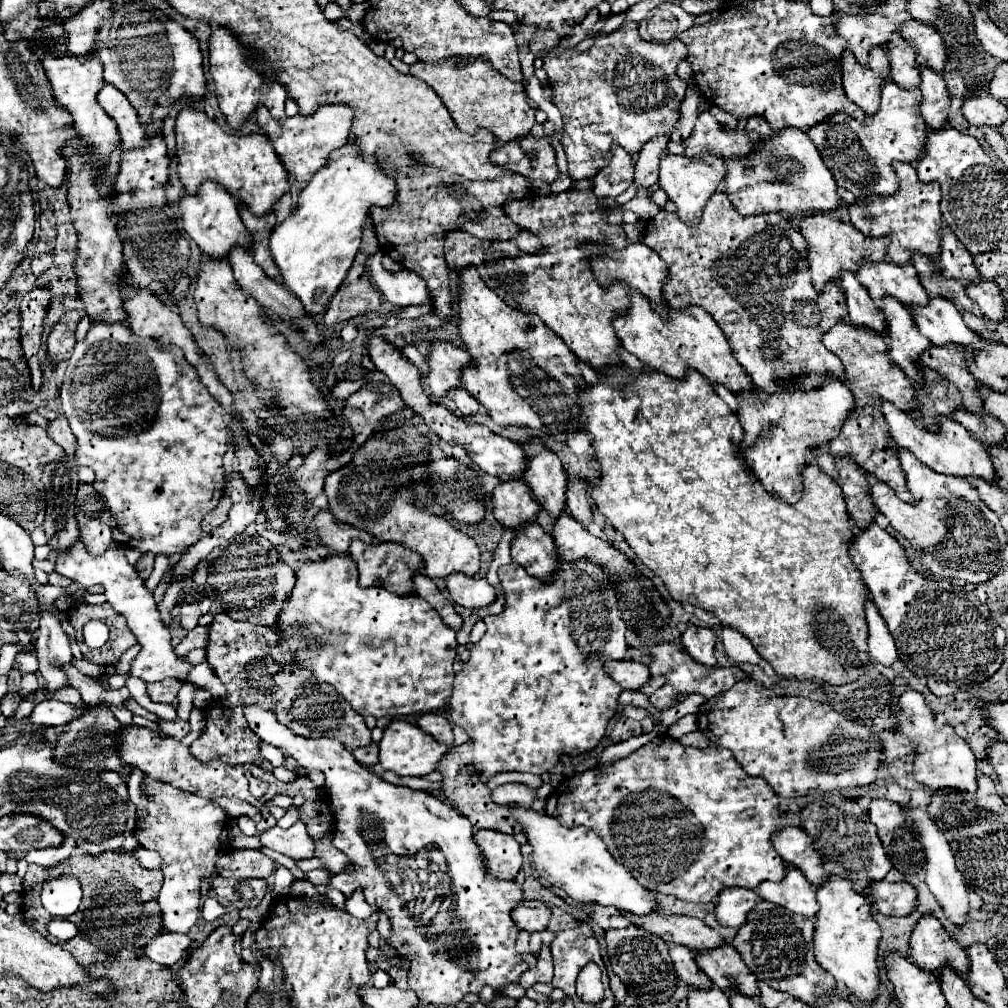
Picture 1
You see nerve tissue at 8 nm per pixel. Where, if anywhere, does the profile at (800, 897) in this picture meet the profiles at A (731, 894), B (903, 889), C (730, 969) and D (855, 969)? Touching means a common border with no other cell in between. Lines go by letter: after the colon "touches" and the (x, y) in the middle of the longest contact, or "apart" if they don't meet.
A: touches (758, 894)
B: apart
C: apart
D: touches (816, 901)

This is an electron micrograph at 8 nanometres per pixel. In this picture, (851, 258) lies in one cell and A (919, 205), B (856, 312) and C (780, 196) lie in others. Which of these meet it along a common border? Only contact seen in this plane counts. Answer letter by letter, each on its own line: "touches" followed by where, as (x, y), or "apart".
A: touches (866, 235)
B: touches (844, 272)
C: touches (814, 213)

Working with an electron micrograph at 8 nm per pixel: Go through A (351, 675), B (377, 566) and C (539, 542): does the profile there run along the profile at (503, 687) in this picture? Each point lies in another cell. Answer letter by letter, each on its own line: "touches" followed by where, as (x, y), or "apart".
A: touches (452, 689)
B: apart
C: touches (533, 575)

